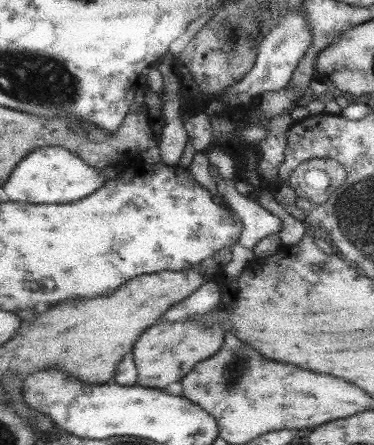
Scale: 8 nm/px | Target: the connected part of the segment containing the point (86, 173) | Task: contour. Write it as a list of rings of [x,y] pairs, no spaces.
[[[42,146],[30,150],[29,154],[14,166],[2,189],[7,200],[11,202],[27,202],[32,205],[65,204],[95,192],[106,180],[99,169],[87,166],[87,163],[69,150],[60,146]]]

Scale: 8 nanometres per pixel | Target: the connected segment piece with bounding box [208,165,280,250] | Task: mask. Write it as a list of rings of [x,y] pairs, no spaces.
[[[210,165],[208,172],[215,181],[218,196],[224,200],[227,208],[233,210],[242,222],[238,241],[243,248],[252,250],[259,240],[278,232],[280,220],[276,216],[267,212],[251,198],[237,193],[233,187],[234,180],[223,179],[218,174],[216,166]]]

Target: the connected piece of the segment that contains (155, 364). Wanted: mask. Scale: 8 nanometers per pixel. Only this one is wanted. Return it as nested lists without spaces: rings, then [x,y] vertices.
[[[199,317],[184,321],[159,321],[146,328],[134,342],[130,352],[136,369],[136,385],[165,389],[170,382],[179,382],[197,362],[213,356],[221,346],[223,330],[206,325]]]

